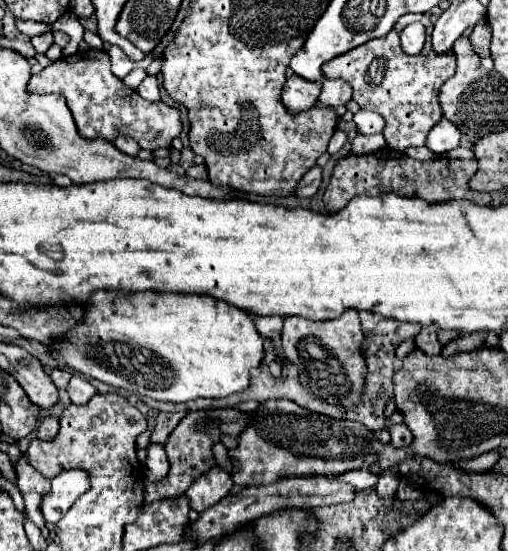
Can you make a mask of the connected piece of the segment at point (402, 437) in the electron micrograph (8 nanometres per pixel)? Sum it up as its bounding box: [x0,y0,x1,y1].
[390,423,412,447]

